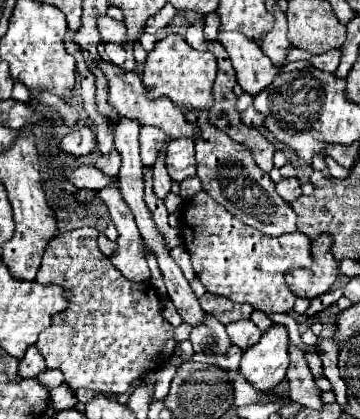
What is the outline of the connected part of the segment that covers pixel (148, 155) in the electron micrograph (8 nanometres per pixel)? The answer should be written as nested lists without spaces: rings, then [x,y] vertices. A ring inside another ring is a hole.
[[[141,126],[139,133],[139,146],[141,162],[147,168],[155,166],[155,160],[159,156],[159,152],[163,150],[167,138],[163,130],[157,130],[155,126]]]

